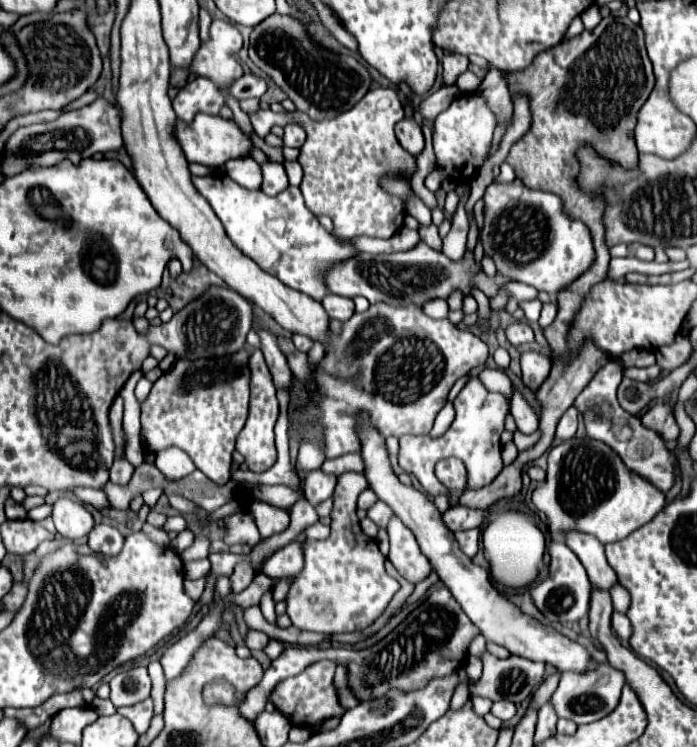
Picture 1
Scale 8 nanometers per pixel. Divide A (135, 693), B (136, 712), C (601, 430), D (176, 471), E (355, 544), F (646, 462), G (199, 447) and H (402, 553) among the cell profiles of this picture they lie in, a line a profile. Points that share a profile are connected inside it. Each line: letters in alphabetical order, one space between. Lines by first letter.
A
B
C F
D
E
G
H

